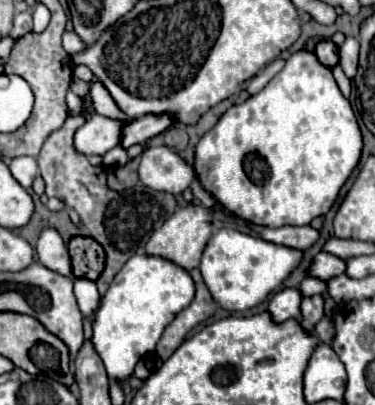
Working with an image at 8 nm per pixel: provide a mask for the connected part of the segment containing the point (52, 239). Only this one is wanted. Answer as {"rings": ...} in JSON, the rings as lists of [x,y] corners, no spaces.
{"rings":[[[45,227],[39,235],[39,241],[37,241],[37,255],[39,255],[39,261],[61,273],[61,275],[67,275],[67,277],[73,277],[71,275],[71,261],[69,261],[69,253],[67,253],[67,247],[61,239],[61,235],[51,229],[51,227]]]}

